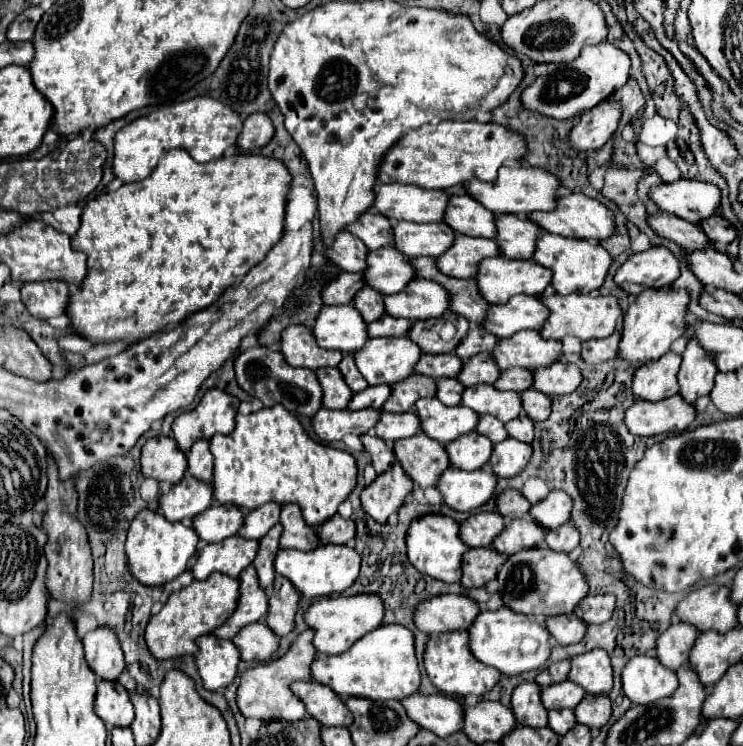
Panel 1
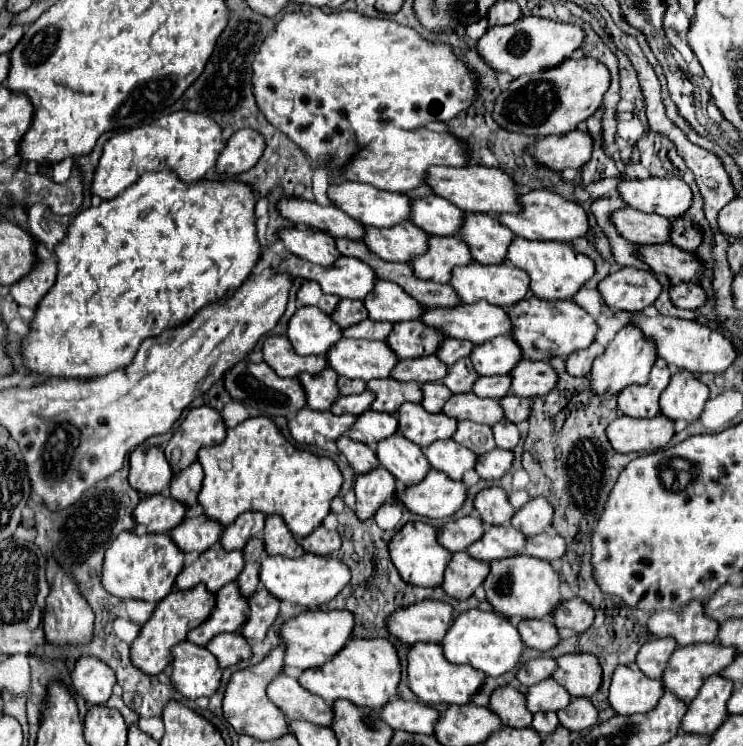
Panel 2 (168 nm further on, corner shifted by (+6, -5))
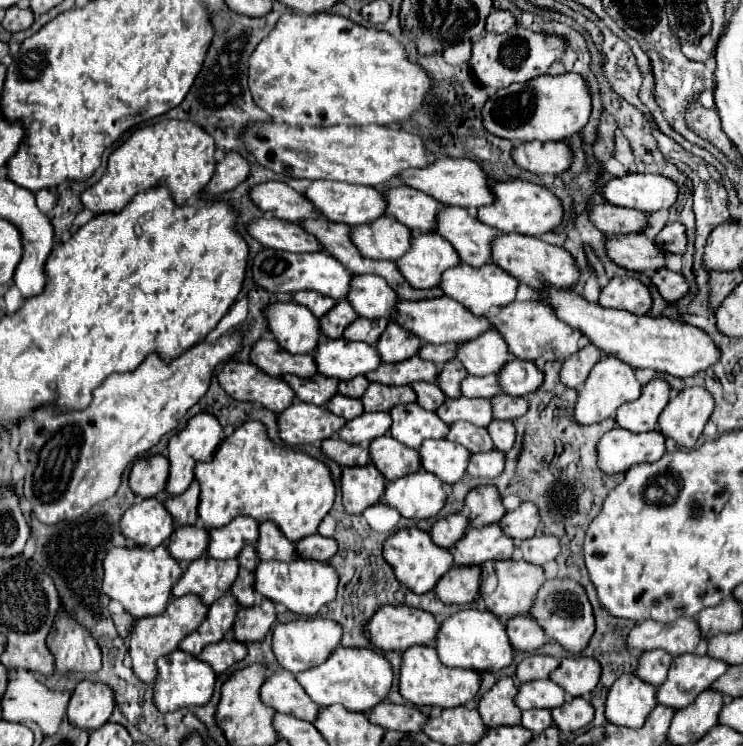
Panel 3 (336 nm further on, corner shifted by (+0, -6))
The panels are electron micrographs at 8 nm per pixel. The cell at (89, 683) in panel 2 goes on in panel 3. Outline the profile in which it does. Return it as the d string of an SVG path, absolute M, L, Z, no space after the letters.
M82 680L68 702L68 718L80 728L94 730L108 722L114 706L114 690L108 688L108 684Z

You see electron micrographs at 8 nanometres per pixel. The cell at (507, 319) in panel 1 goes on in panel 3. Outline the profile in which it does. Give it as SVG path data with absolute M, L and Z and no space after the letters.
M448 296L434 298L434 300L418 300L418 302L400 300L394 320L400 326L404 326L406 330L420 336L422 342L430 342L430 344L448 344L448 342L462 344L462 342L474 340L474 338L482 336L484 332L492 330L492 324L486 316L472 314L468 308L462 308L462 304L458 304L456 300L452 300Z

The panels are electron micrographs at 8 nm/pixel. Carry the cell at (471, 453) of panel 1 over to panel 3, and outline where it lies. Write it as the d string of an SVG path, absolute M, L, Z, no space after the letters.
M446 438L426 440L420 448L420 456L422 468L426 472L434 472L446 484L456 484L466 474L470 460L470 452L466 448Z

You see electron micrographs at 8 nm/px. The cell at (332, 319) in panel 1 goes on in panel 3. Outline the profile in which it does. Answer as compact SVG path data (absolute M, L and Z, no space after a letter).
M278 302L268 306L270 332L276 336L278 344L290 354L312 354L322 336L320 318L316 318L306 306L296 302Z

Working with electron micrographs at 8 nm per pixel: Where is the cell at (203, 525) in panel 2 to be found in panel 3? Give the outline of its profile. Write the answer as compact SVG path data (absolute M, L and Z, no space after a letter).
M180 526L170 536L168 550L178 562L190 564L190 562L198 560L208 550L208 542L210 542L210 532L206 528L202 528L202 526Z

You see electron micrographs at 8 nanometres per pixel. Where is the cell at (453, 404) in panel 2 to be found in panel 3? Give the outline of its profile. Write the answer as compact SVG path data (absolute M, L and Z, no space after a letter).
M454 398L454 400L446 400L446 404L442 404L442 408L436 410L436 414L446 422L446 424L454 424L458 420L466 420L472 422L476 426L486 426L494 420L492 414L492 404L486 398Z

